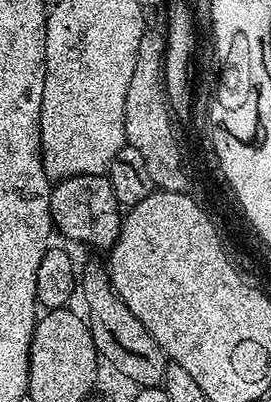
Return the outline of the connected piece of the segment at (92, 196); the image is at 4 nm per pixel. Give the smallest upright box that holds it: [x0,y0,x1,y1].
[51,174,123,248]

